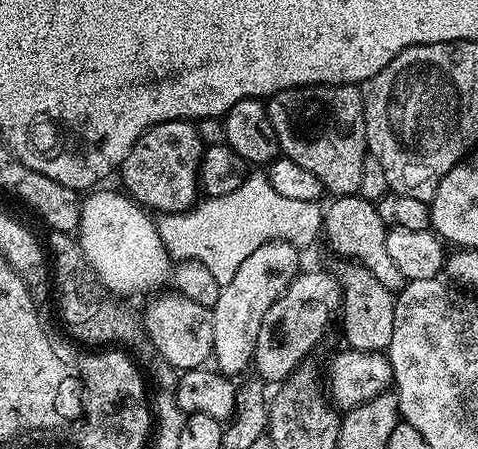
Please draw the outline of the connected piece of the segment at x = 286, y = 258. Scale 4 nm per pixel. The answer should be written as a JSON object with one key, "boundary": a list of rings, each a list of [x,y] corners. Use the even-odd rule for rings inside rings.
{"boundary":[[[277,239],[260,245],[252,257],[244,260],[244,265],[236,269],[232,281],[221,284],[216,301],[212,304],[212,345],[214,346],[213,362],[217,370],[231,377],[238,377],[245,367],[254,362],[256,337],[260,337],[260,325],[268,309],[286,292],[286,286],[299,274],[299,248]]]}

